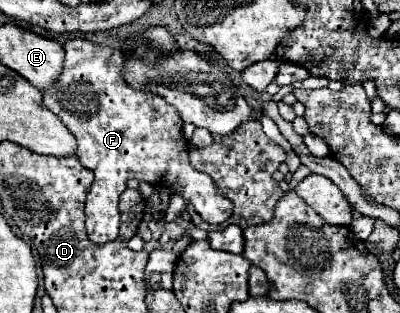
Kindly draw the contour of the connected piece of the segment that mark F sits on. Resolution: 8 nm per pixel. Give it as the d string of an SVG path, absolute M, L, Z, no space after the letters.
M75 38L67 40L63 50L65 60L57 88L49 88L41 94L43 104L59 116L59 120L75 136L75 156L79 162L95 174L85 204L89 240L95 244L115 240L119 232L117 202L131 178L153 186L159 186L159 182L175 186L177 194L183 194L185 202L191 202L207 224L221 224L229 220L233 208L227 196L215 188L215 182L207 174L191 168L189 164L189 146L181 132L183 122L179 120L179 114L163 98L133 90L121 78L123 54L119 48Z

